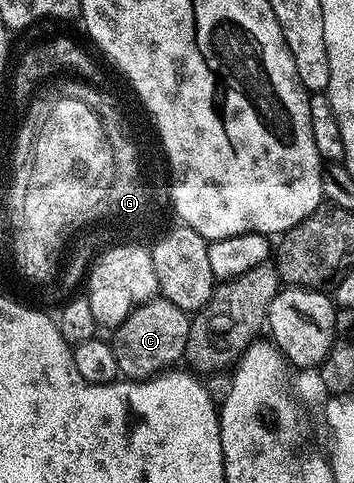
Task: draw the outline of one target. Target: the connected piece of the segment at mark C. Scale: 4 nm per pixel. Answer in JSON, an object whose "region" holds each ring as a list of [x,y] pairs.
{"region":[[[161,296],[137,306],[112,334],[119,375],[126,380],[145,382],[177,367],[186,353],[190,320],[191,315],[187,311],[176,308],[176,304]]]}

